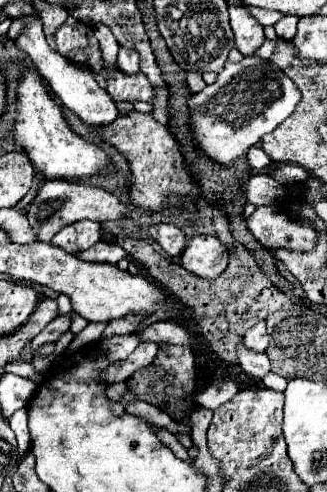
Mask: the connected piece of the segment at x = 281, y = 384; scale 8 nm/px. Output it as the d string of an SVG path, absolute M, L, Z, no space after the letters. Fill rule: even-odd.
M269 373L265 379L263 379L263 385L269 387L269 389L275 389L275 391L285 391L287 387L287 379L281 377L281 375L275 375L275 373Z

